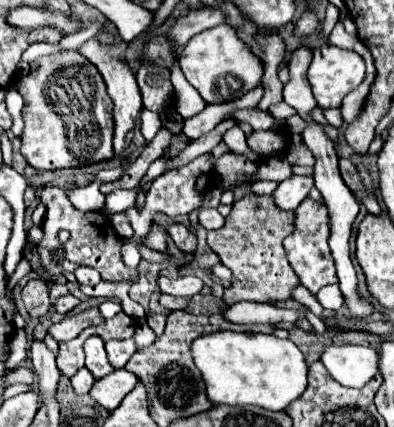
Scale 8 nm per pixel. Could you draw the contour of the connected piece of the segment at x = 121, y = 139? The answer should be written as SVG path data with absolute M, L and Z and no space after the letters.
M106 21L104 25L114 31L116 43L114 43L112 47L106 47L106 45L100 45L100 43L96 41L96 37L94 37L94 39L86 41L78 51L80 51L92 65L96 65L96 69L100 71L100 75L102 75L104 81L106 81L108 95L110 95L112 101L114 101L114 155L118 157L118 155L130 145L130 141L132 141L132 137L134 137L134 127L136 127L136 121L138 121L138 115L140 115L140 109L142 109L142 97L140 97L140 89L138 89L138 83L136 83L134 73L132 73L130 67L122 61L122 53L128 49L128 45L118 37L116 27L114 27L110 21Z

